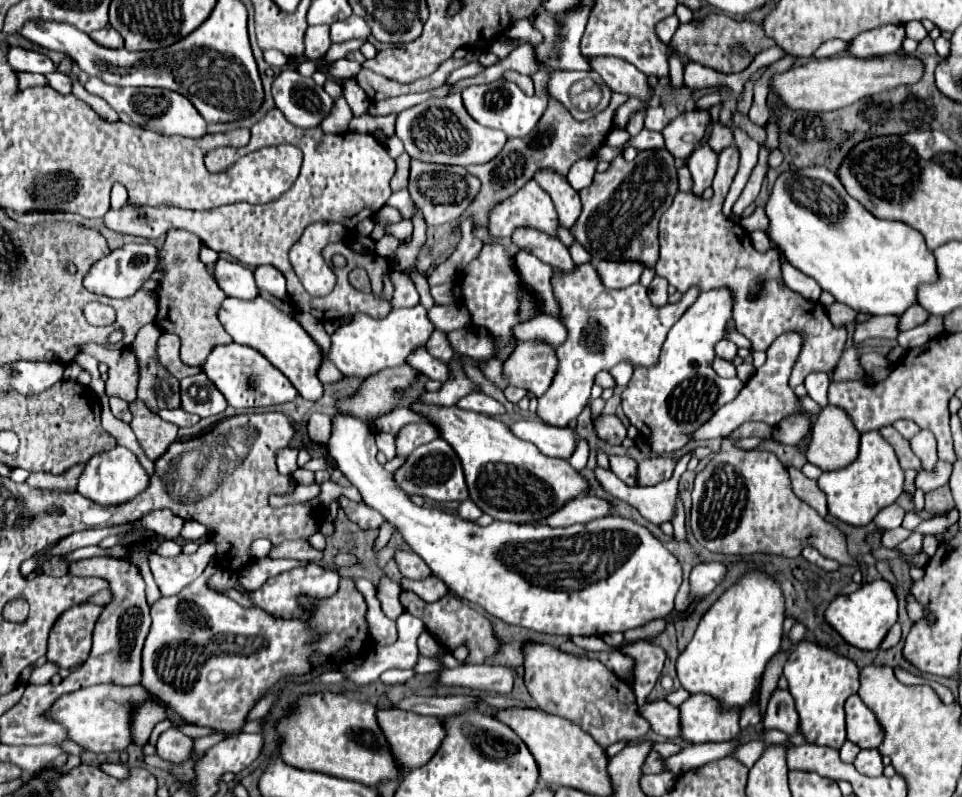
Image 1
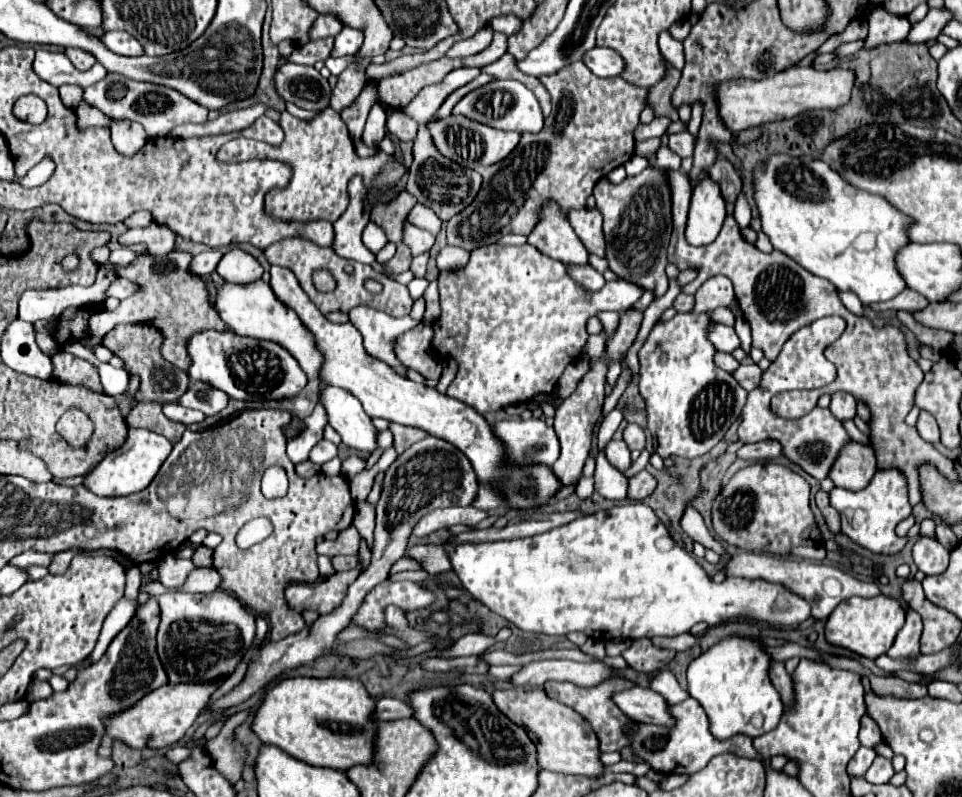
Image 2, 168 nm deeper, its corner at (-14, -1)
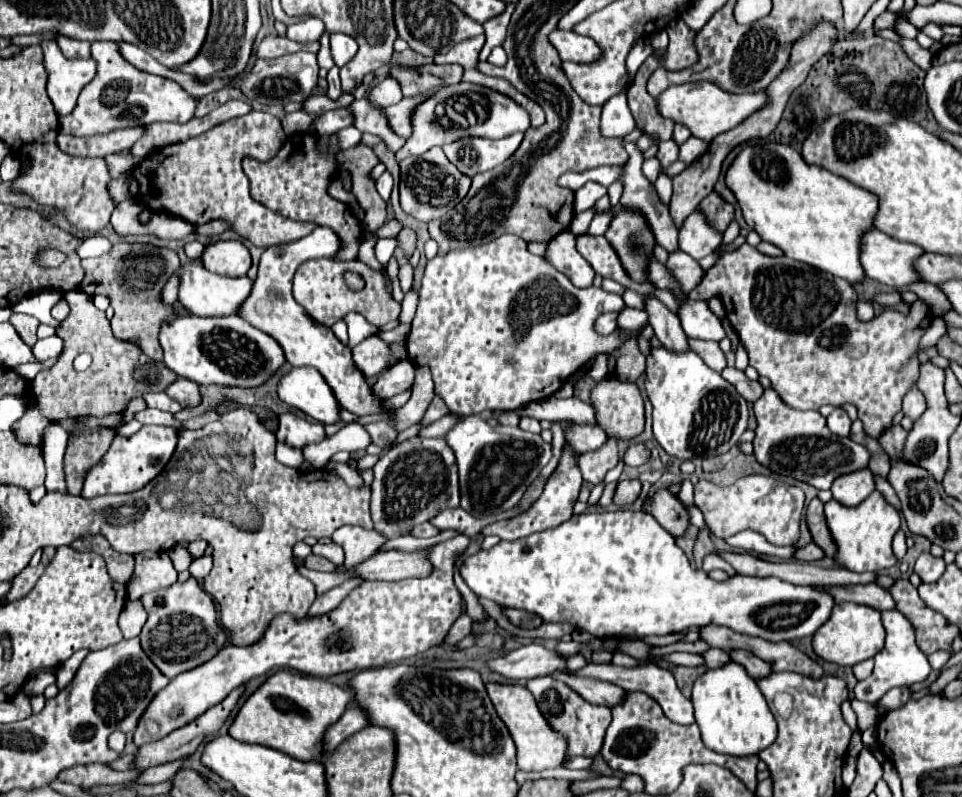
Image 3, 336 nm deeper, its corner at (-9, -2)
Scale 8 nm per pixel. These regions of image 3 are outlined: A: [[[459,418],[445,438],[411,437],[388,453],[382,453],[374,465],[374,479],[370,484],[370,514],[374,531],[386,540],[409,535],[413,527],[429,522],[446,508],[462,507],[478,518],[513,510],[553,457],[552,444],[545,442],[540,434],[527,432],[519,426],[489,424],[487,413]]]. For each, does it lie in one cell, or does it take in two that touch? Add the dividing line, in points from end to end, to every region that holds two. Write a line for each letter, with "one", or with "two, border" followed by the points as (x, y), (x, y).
A: two, border (445, 438), (445, 442), (452, 449), (456, 458), (460, 506)

